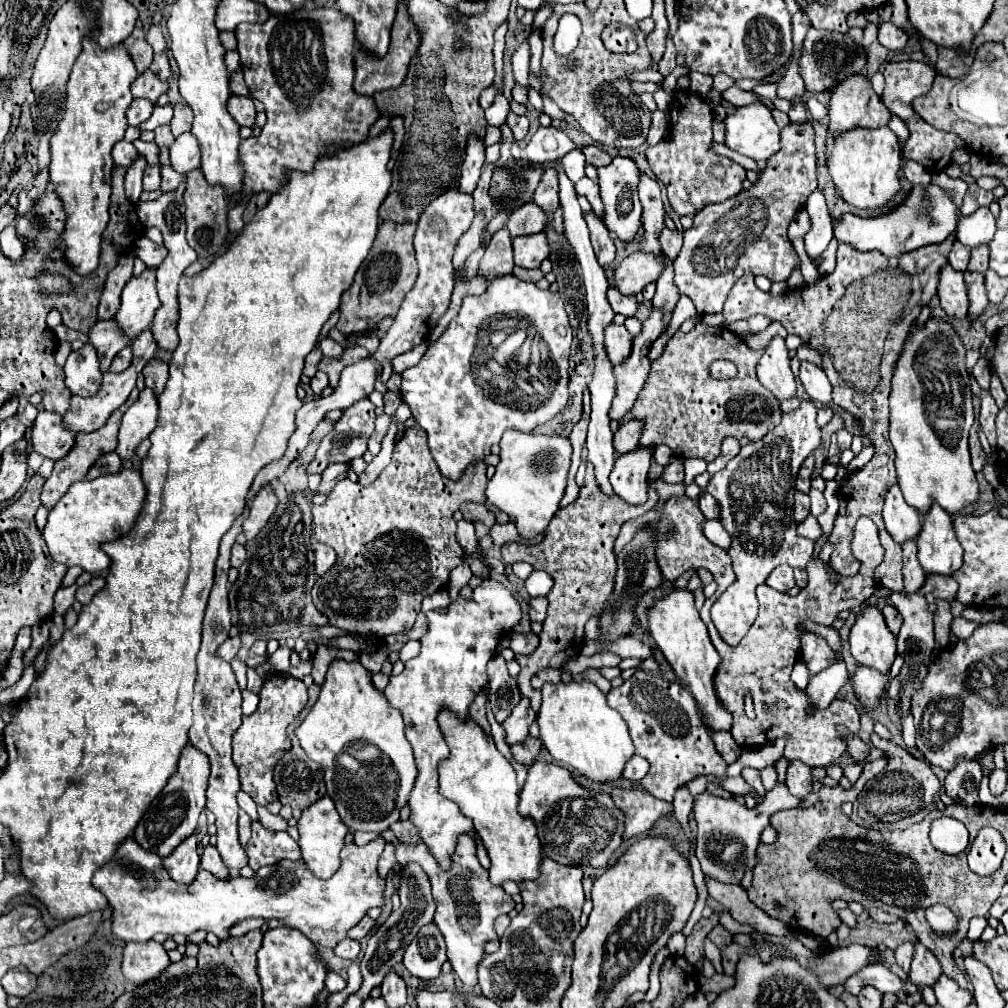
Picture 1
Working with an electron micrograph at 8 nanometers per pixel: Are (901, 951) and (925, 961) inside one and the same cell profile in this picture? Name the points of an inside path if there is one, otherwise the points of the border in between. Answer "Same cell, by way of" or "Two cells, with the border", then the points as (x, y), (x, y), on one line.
Two cells, with the border (909, 975), (909, 971), (911, 970), (911, 961), (913, 954), (913, 942)

